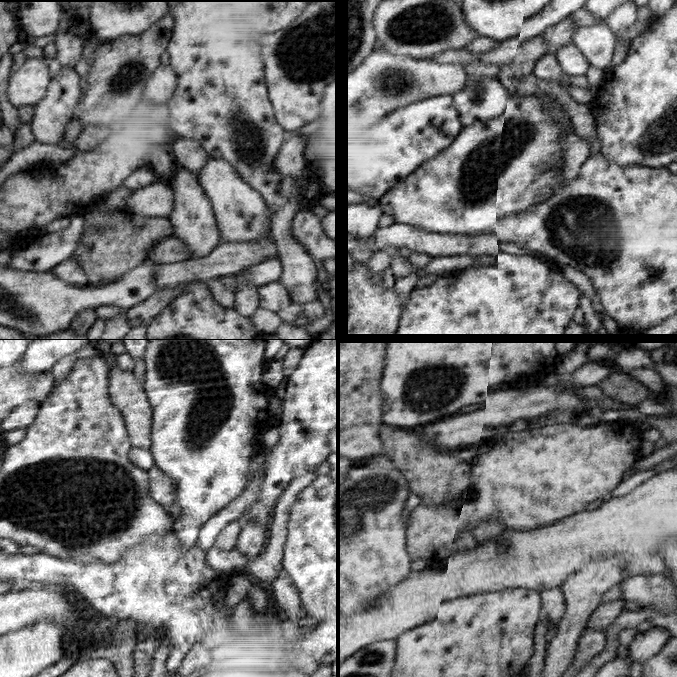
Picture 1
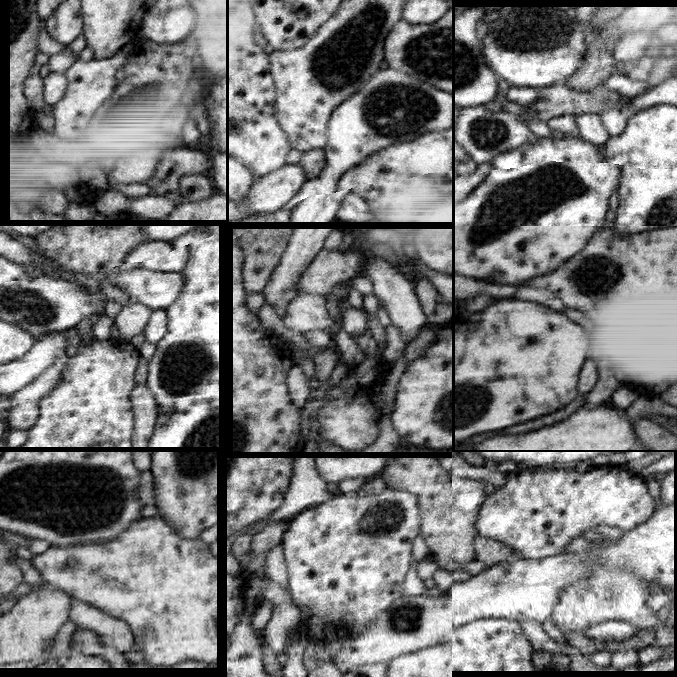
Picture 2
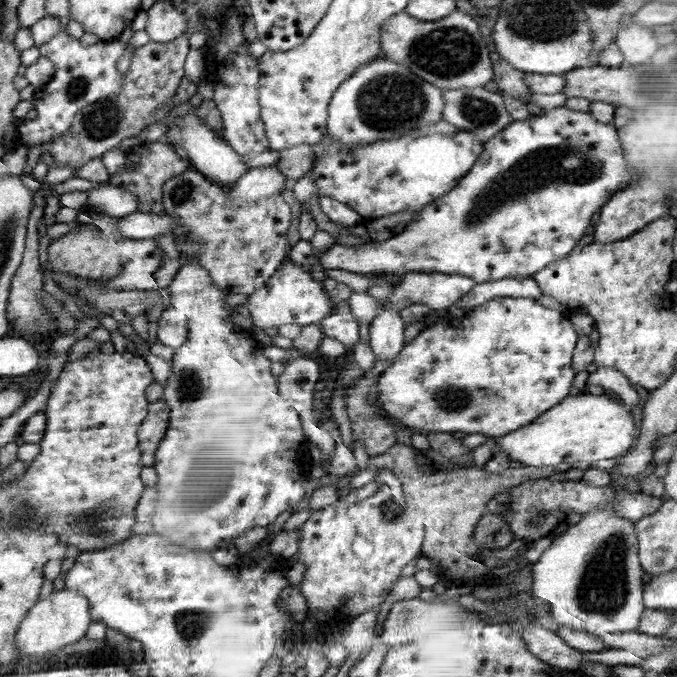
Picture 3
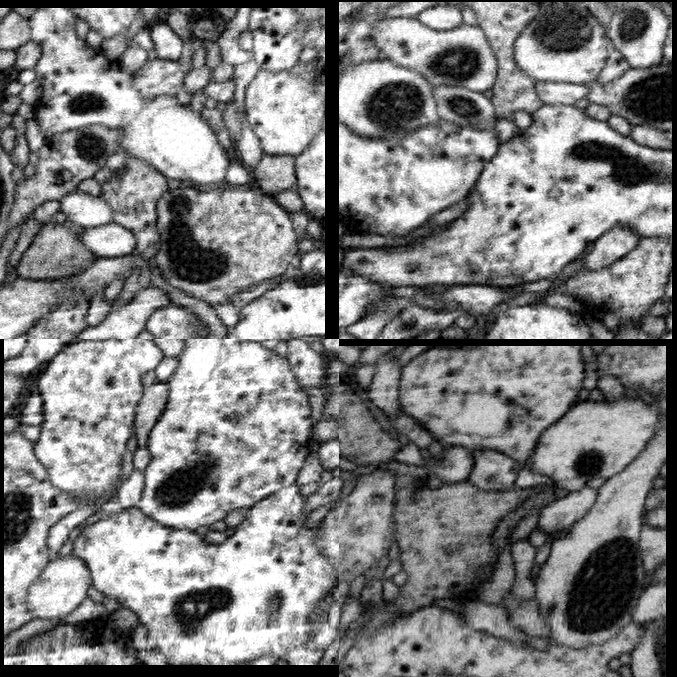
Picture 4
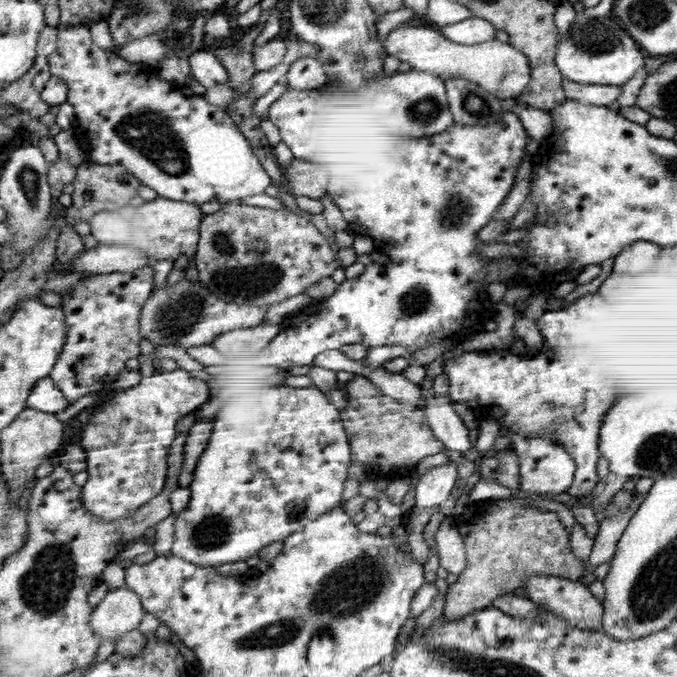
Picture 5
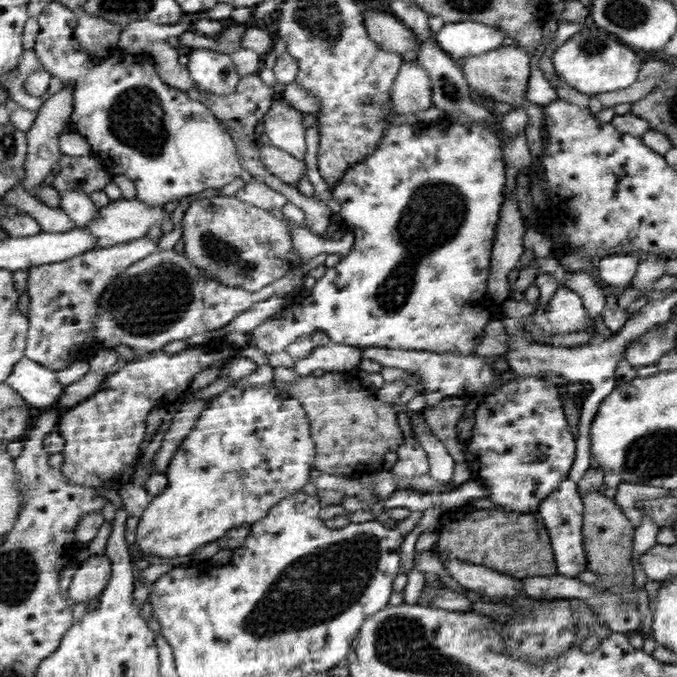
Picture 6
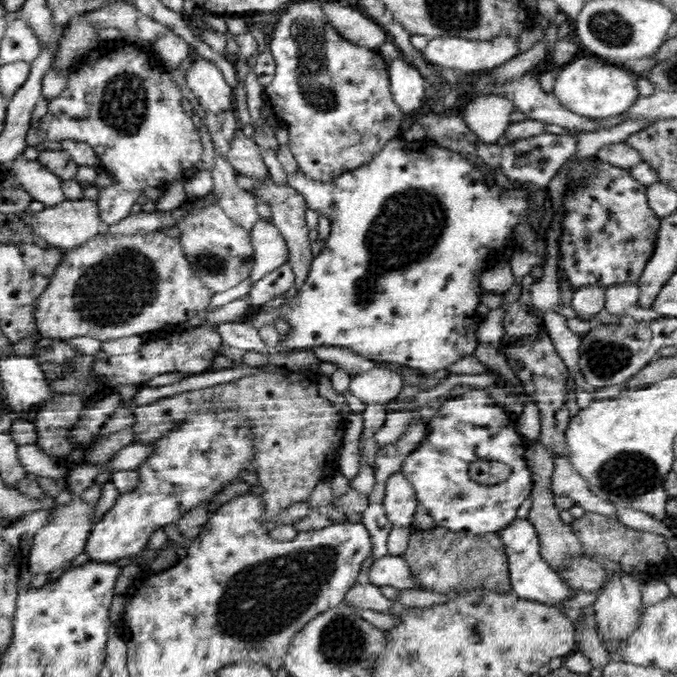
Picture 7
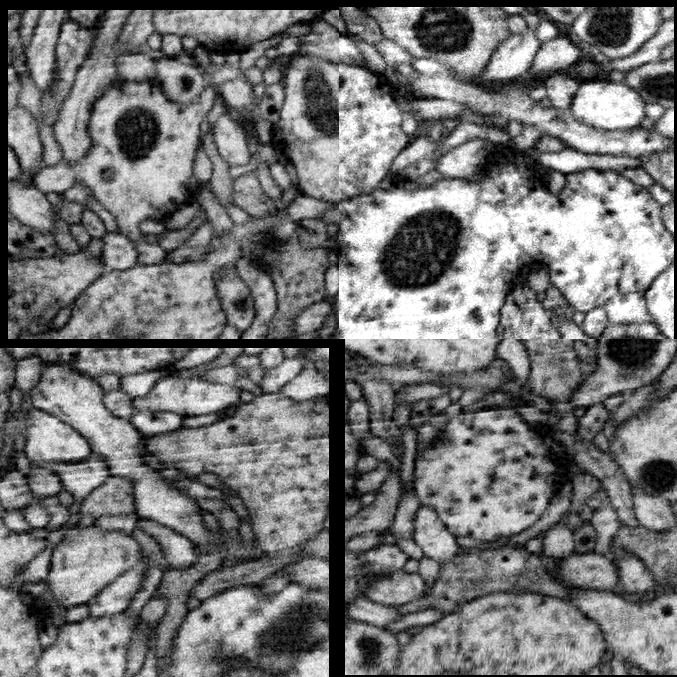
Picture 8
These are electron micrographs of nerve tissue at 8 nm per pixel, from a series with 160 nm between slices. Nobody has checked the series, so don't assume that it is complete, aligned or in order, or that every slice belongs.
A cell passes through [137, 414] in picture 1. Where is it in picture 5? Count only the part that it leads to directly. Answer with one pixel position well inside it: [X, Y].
[197, 438]

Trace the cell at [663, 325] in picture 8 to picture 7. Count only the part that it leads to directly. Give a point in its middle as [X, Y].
[675, 230]

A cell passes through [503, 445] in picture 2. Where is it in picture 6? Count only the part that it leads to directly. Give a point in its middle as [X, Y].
[651, 432]

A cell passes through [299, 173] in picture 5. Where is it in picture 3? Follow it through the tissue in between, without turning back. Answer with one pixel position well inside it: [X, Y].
[296, 162]

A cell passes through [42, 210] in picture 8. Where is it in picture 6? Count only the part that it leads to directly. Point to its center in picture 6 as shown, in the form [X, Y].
[77, 205]

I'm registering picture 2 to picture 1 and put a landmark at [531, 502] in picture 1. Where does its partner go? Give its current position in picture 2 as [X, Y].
[528, 539]

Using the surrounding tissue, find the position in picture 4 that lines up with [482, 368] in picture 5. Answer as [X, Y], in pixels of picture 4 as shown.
[436, 365]

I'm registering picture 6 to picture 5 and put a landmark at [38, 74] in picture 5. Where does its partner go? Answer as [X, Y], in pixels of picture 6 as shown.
[24, 57]

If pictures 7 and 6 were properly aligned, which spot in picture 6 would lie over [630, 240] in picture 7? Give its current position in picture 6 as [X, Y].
[656, 216]

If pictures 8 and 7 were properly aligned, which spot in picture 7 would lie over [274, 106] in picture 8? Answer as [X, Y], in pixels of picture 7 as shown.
[264, 72]

